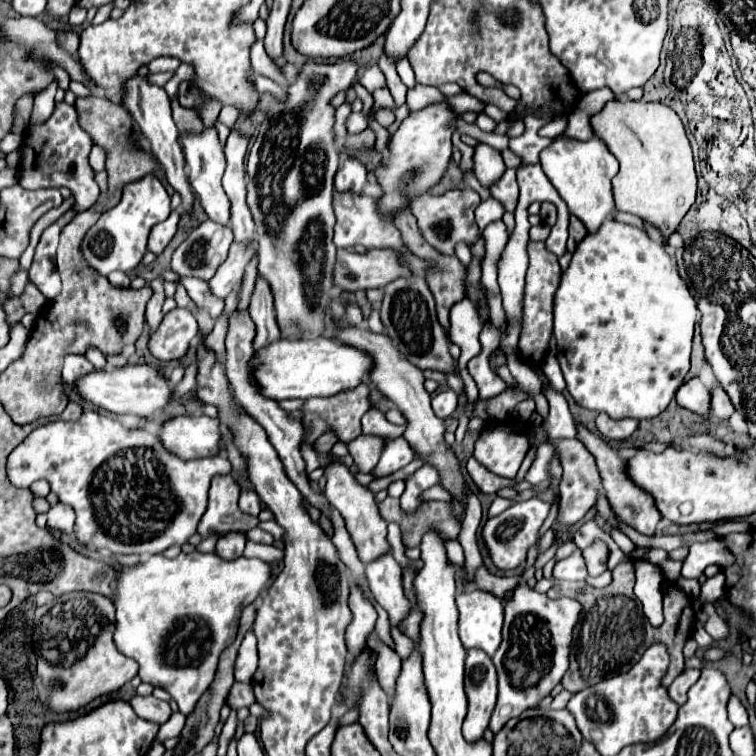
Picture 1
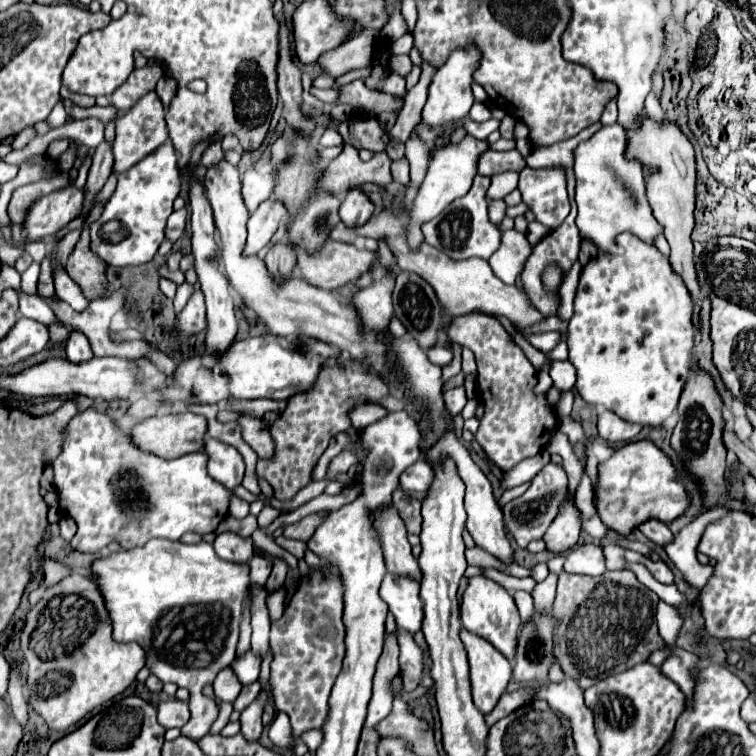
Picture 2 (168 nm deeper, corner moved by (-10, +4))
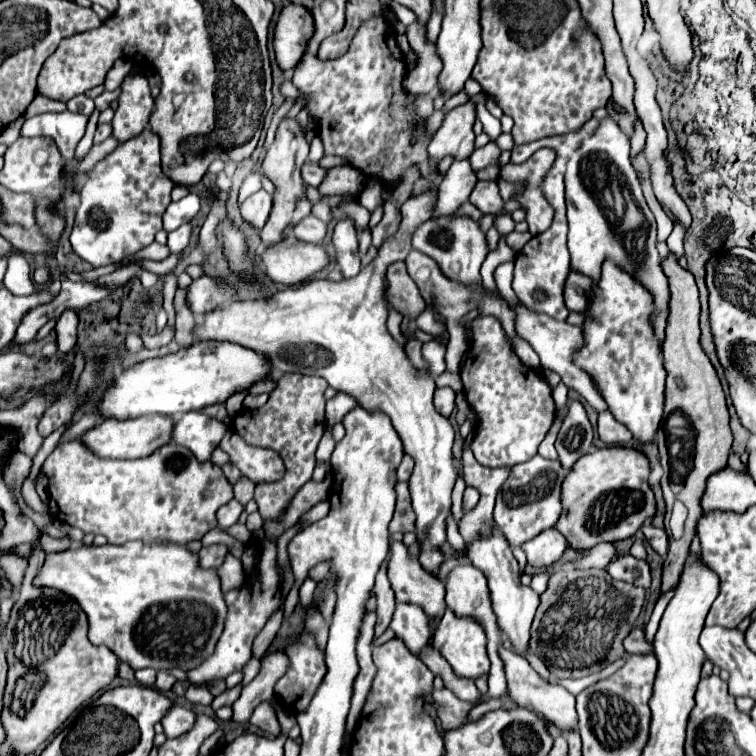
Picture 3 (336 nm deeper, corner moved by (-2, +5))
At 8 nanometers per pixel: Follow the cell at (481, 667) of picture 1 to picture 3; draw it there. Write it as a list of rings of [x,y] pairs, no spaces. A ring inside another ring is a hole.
[[[446,608],[434,632],[434,646],[448,660],[448,664],[458,676],[476,678],[480,674],[488,674],[490,660],[486,656],[486,634],[484,634],[484,628],[470,616],[456,616],[450,608]]]

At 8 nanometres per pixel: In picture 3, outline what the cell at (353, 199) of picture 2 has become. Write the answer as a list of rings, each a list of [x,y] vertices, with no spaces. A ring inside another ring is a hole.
[[[340,220],[334,228],[332,236],[334,244],[334,258],[344,278],[352,278],[360,272],[360,254],[358,254],[358,234],[352,228],[350,220]]]

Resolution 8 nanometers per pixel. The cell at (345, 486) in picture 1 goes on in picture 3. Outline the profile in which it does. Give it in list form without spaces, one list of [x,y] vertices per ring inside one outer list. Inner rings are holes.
[[[392,542],[388,578],[396,592],[396,602],[416,604],[426,616],[440,620],[444,614],[444,584],[428,574],[418,560],[412,560],[402,542]]]

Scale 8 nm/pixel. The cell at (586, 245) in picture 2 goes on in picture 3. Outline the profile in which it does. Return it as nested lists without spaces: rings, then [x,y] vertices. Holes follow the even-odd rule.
[[[570,272],[568,284],[564,290],[564,300],[570,312],[586,312],[588,304],[594,298],[592,282],[586,276],[580,276],[578,272]]]

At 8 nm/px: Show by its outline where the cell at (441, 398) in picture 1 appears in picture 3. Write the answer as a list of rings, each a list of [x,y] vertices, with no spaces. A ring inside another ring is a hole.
[[[438,388],[434,392],[434,406],[442,416],[450,416],[454,410],[454,390],[452,388]]]

